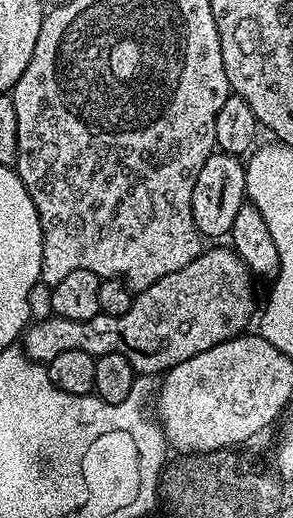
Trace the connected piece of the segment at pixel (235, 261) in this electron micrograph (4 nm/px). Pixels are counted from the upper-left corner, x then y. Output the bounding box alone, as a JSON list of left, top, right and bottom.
[21,244,255,376]

